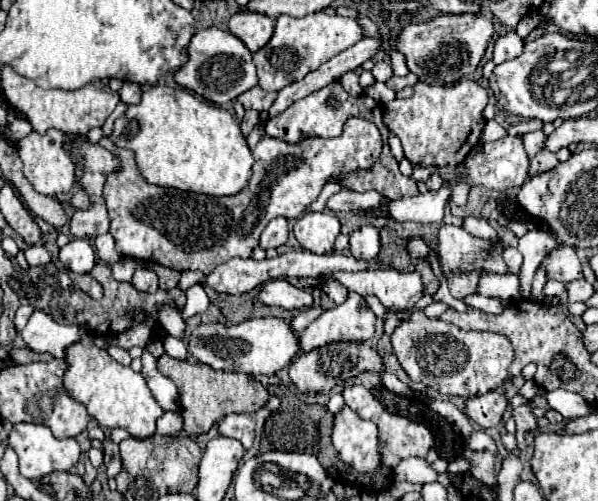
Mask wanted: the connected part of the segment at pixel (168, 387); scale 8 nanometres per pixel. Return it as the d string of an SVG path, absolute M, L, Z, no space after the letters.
M143 351L143 369L141 375L147 381L147 387L151 389L155 401L163 407L163 409L177 409L179 407L179 393L177 393L177 385L167 379L165 375L161 375L157 371L157 359L149 353Z

